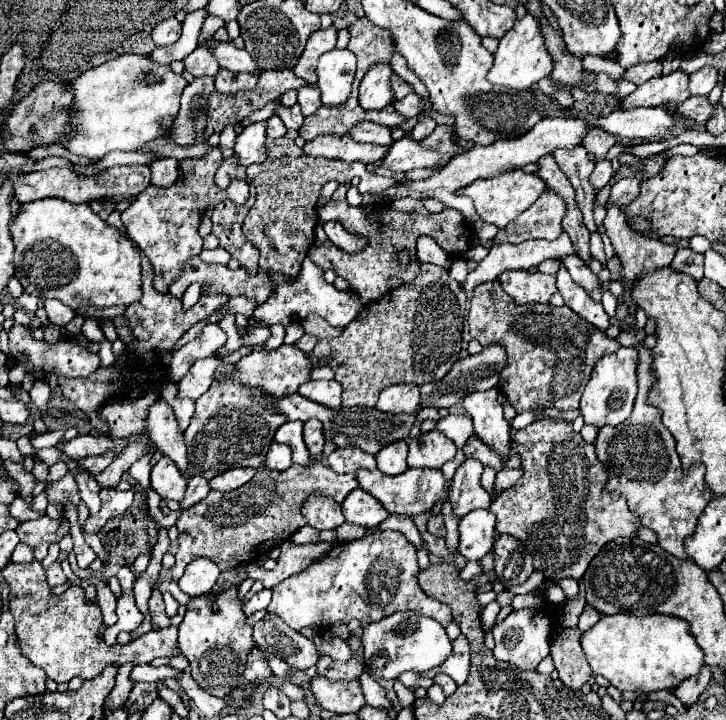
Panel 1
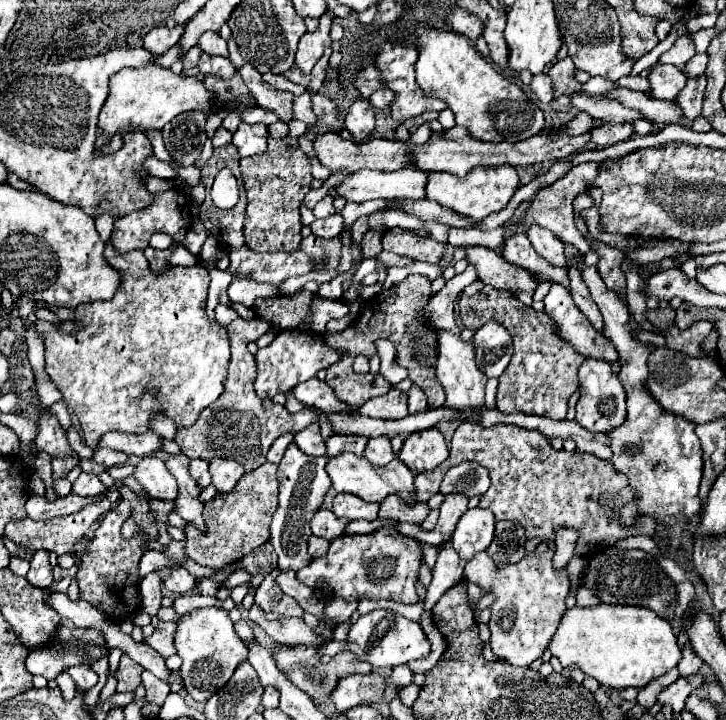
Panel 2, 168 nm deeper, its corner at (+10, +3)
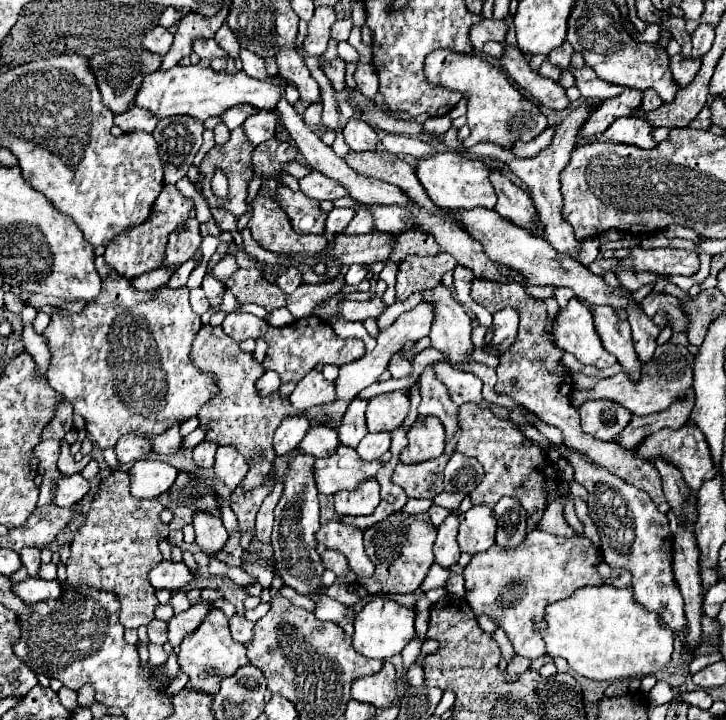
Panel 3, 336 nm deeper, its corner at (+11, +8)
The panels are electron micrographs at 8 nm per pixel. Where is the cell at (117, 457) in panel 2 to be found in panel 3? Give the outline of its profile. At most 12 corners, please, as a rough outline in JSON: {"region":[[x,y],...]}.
{"region":[[124,435],[116,445],[122,465],[144,459],[152,443],[136,435]]}

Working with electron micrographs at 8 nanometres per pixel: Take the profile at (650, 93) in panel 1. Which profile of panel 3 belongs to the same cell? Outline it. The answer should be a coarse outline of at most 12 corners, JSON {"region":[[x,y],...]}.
{"region":[[670,57],[670,69],[686,87],[700,69],[700,57]]}

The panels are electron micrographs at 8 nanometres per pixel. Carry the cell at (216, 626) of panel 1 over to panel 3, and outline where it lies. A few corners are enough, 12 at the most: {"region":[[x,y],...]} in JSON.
{"region":[[222,611],[188,635],[178,663],[190,685],[216,693],[248,665]]}

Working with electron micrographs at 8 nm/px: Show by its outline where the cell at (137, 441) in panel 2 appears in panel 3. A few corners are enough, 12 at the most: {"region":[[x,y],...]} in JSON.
{"region":[[180,423],[150,437],[152,451],[176,453],[182,447]]}

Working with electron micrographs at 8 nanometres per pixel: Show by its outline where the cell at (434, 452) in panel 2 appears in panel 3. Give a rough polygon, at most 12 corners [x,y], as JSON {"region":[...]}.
{"region":[[434,415],[418,417],[408,431],[402,463],[444,453],[444,427]]}

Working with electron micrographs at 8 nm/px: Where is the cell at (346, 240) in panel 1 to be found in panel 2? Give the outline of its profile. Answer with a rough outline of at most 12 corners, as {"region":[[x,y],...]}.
{"region":[[343,216],[315,220],[311,230],[321,238],[335,238],[343,230]]}

